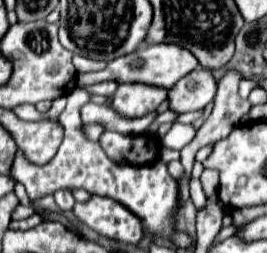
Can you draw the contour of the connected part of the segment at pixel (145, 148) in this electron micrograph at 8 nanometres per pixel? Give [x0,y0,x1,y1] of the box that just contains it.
[99,131,161,167]

